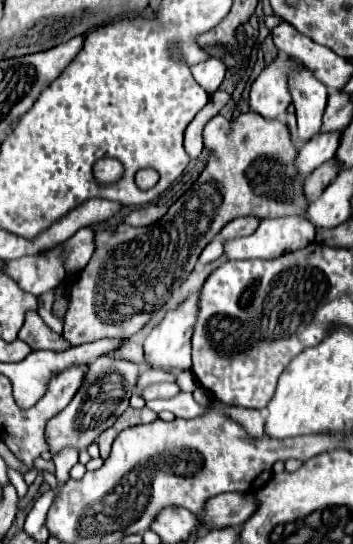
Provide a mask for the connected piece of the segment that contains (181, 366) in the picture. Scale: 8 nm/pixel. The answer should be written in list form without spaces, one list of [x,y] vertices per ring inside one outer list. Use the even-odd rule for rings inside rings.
[[[192,294],[188,300],[184,300],[178,308],[166,312],[162,322],[154,326],[154,330],[144,340],[144,356],[150,368],[162,370],[162,372],[186,372],[192,370],[192,358],[190,358],[190,336],[192,326],[196,322],[196,308],[198,308],[198,294]]]

